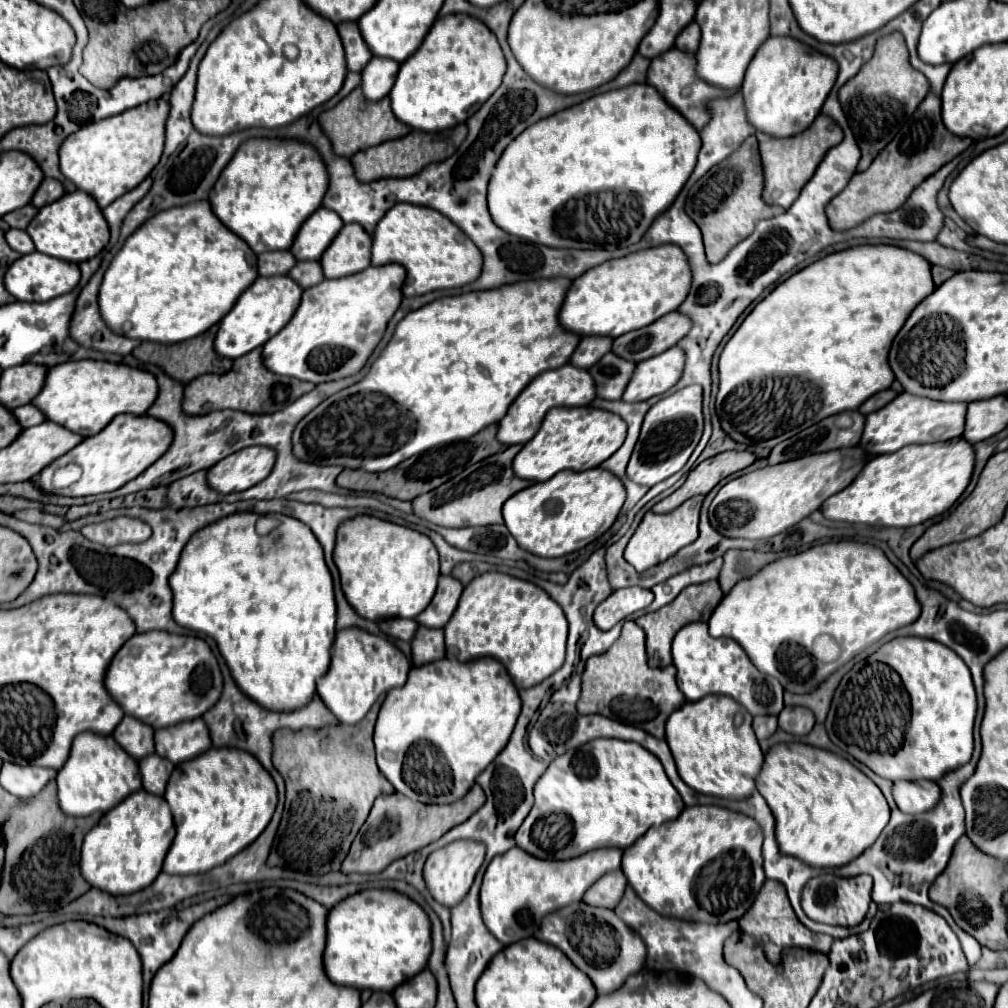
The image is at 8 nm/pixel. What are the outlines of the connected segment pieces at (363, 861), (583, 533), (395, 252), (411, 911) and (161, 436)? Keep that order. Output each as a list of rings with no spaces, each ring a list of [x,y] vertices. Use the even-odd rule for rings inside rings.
[[[478,783],[462,799],[450,805],[424,805],[424,803],[408,799],[402,793],[380,795],[374,801],[374,807],[366,823],[358,831],[354,845],[346,861],[342,863],[342,871],[344,873],[380,873],[392,861],[408,853],[414,853],[432,841],[438,841],[446,831],[450,831],[452,827],[466,821],[472,813],[476,813],[484,801],[486,801],[486,795]]]
[[[602,467],[590,471],[560,471],[544,483],[534,483],[506,501],[502,513],[518,545],[538,557],[574,553],[604,535],[616,521],[626,499],[626,489],[614,473]]]
[[[396,203],[376,225],[372,245],[372,265],[400,263],[406,267],[404,297],[424,295],[436,289],[452,289],[472,283],[482,269],[480,249],[448,217],[432,207]]]
[[[366,889],[346,897],[328,915],[328,943],[324,953],[324,969],[330,981],[356,989],[392,991],[402,981],[420,973],[432,953],[432,927],[426,911],[410,897],[392,889]]]
[[[116,415],[98,435],[84,439],[78,447],[74,447],[64,457],[56,459],[32,481],[48,493],[58,493],[58,495],[68,495],[68,497],[84,497],[84,495],[98,495],[98,493],[116,491],[124,483],[128,483],[130,479],[138,477],[154,461],[158,461],[168,451],[172,437],[174,437],[174,433],[172,433],[170,425],[166,425],[160,419],[154,419],[148,415]],[[62,461],[72,461],[72,463],[80,465],[82,477],[74,485],[56,491],[52,487],[52,475],[58,467],[62,467]]]

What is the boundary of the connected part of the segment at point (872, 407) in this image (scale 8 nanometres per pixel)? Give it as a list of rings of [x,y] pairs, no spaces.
[[[886,389],[886,391],[880,391],[880,393],[876,393],[874,397],[870,397],[866,403],[862,403],[862,407],[860,407],[860,411],[864,413],[864,415],[868,415],[868,413],[872,413],[872,411],[878,411],[878,409],[882,409],[884,405],[888,405],[894,397],[896,397],[898,393],[894,391],[894,389]]]

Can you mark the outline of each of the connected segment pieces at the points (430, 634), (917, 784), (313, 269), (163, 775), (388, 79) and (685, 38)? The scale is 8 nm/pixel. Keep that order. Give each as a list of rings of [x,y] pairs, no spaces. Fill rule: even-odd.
[[[418,625],[416,635],[412,637],[410,645],[412,645],[412,663],[416,667],[442,659],[444,657],[444,631]]]
[[[894,781],[892,795],[904,813],[922,813],[938,803],[940,789],[934,781]]]
[[[298,261],[290,273],[288,273],[294,281],[298,281],[298,285],[302,289],[308,289],[312,285],[318,285],[320,281],[324,281],[324,273],[320,267],[320,261]]]
[[[156,753],[140,759],[140,773],[142,773],[144,789],[154,795],[164,795],[172,769],[174,769],[174,763],[168,761],[166,757],[158,757]]]
[[[374,57],[366,69],[362,71],[362,91],[368,101],[378,101],[390,93],[396,75],[398,75],[398,61],[390,61],[388,57]]]
[[[692,21],[676,39],[676,47],[688,53],[696,53],[700,45],[700,25],[696,21]]]

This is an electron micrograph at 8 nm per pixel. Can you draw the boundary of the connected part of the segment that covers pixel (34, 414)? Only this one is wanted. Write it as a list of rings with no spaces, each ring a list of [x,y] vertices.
[[[32,403],[22,405],[22,407],[14,409],[12,413],[16,415],[18,423],[20,423],[24,429],[26,429],[26,427],[32,427],[32,425],[38,425],[38,423],[42,423],[42,421],[46,421],[46,415],[44,415],[38,407],[34,407]]]

